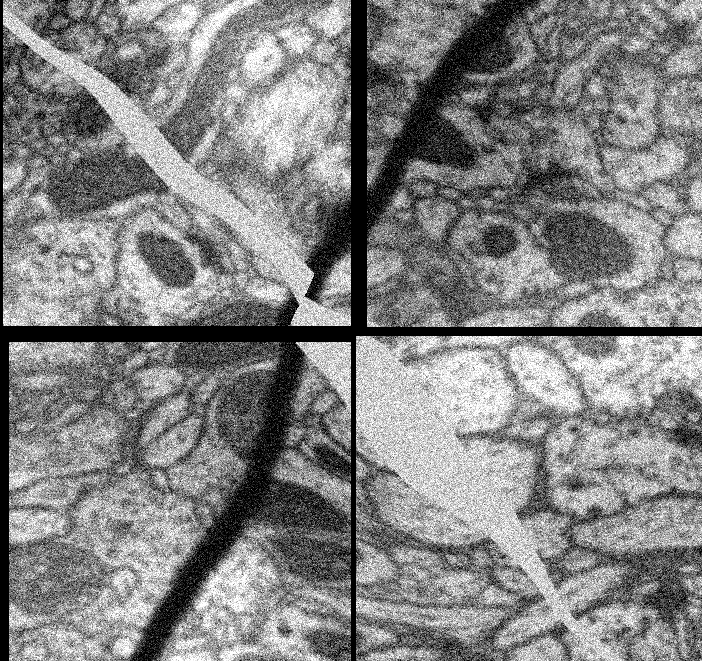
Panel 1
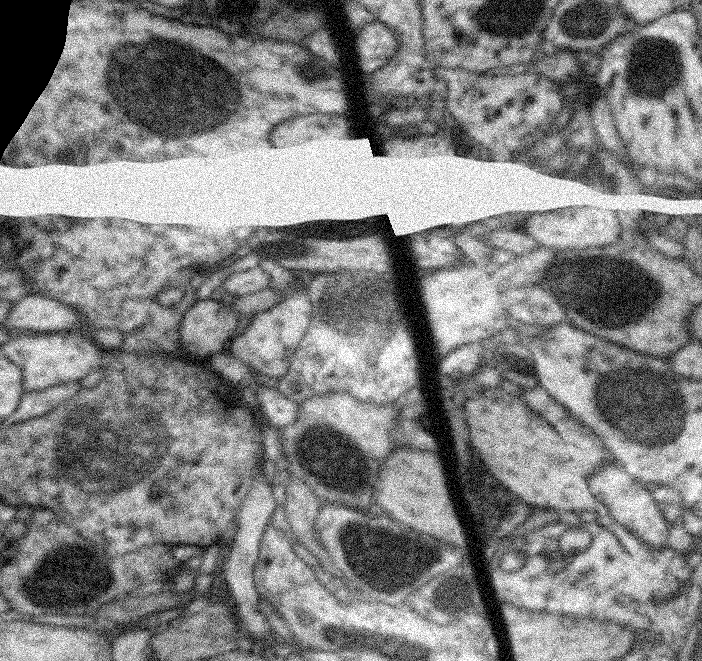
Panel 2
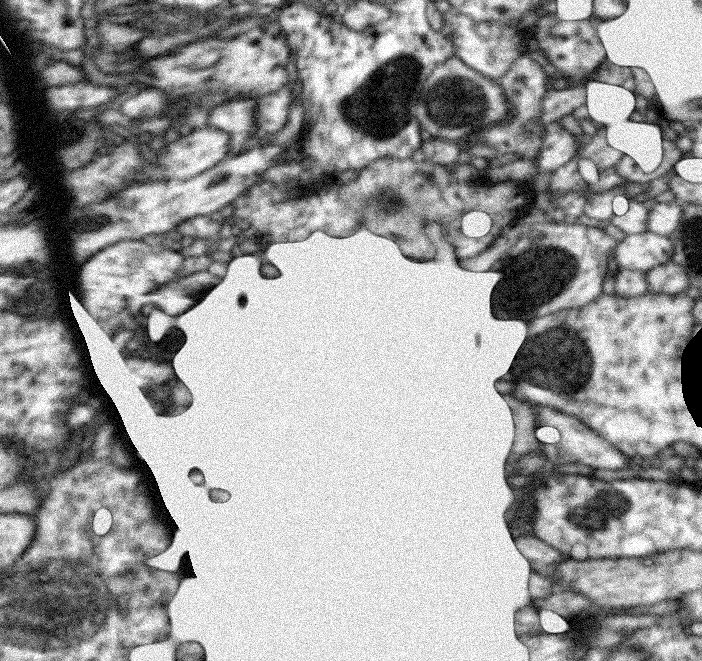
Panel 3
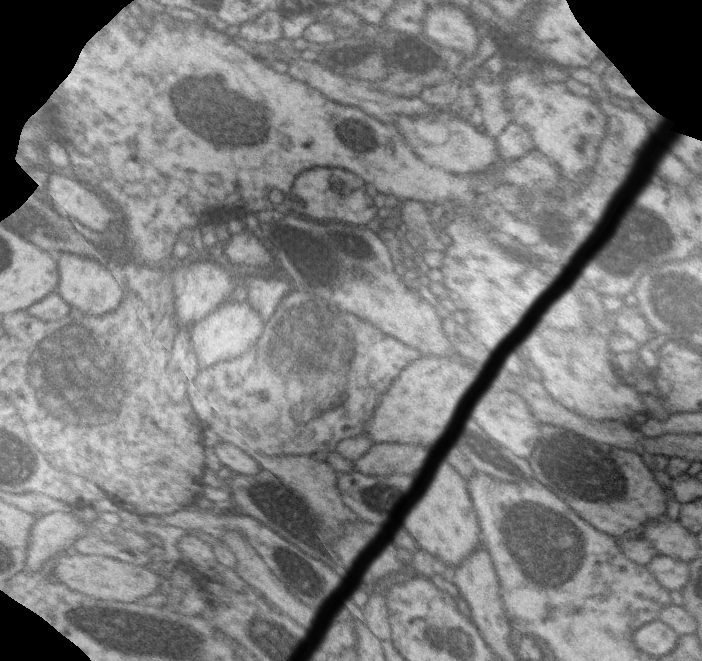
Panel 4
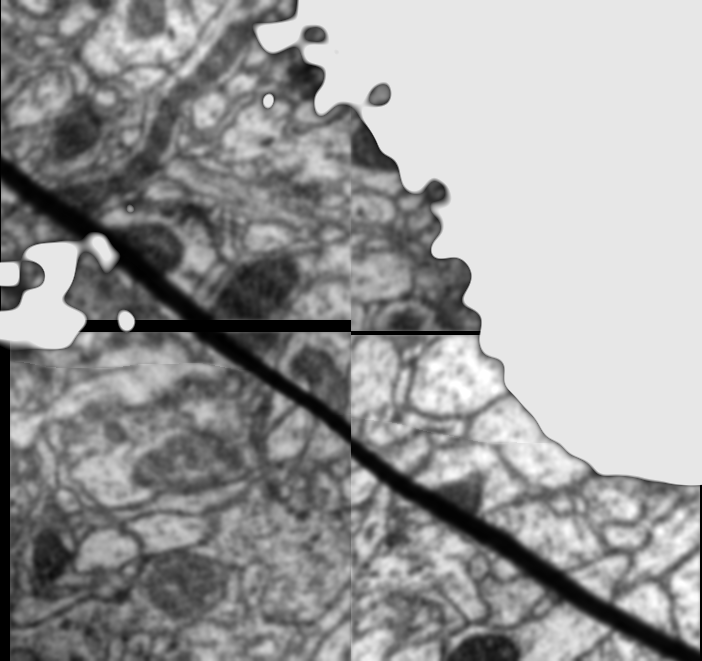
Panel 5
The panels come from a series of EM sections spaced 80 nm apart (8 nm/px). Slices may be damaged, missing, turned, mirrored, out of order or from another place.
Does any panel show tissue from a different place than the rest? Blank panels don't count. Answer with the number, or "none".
none

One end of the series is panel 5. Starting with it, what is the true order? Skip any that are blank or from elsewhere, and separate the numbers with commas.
5, 1, 3, 4, 2

